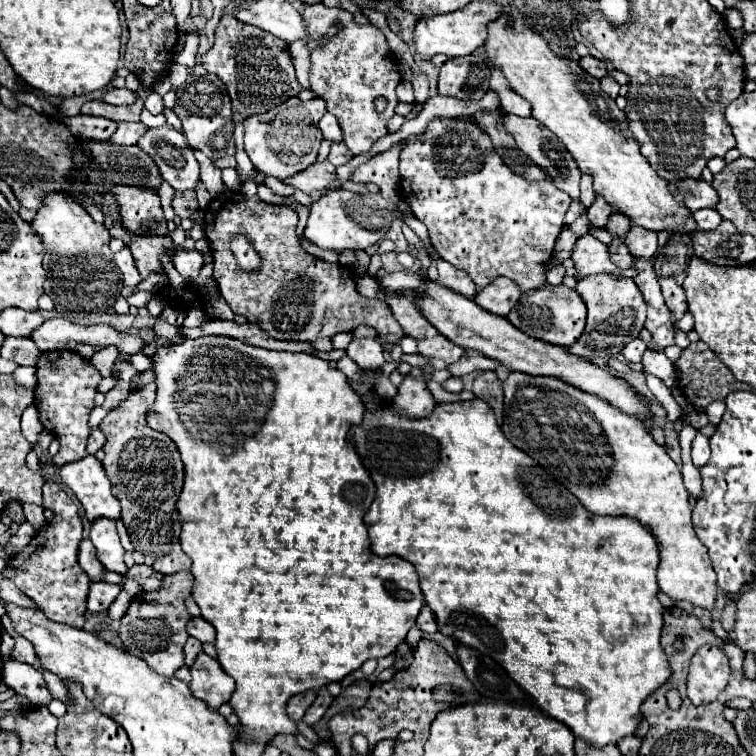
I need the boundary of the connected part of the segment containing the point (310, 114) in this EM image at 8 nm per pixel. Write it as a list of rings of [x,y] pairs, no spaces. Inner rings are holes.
[[[290,97],[286,103],[278,105],[276,109],[248,117],[244,121],[244,147],[254,167],[264,175],[272,175],[282,181],[302,171],[302,167],[314,163],[322,141],[322,131],[318,129],[318,121],[322,119],[324,113],[326,113],[326,101],[320,97],[312,101]]]

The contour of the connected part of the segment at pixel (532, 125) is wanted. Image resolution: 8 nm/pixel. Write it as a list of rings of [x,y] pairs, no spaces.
[[[506,115],[504,119],[504,125],[506,129],[514,135],[516,139],[516,145],[520,151],[524,151],[534,165],[538,165],[550,181],[556,183],[558,189],[562,189],[564,193],[568,193],[572,199],[578,199],[578,183],[580,183],[580,177],[582,173],[578,171],[578,165],[574,163],[572,155],[566,151],[566,147],[560,143],[558,137],[554,137],[552,131],[548,131],[546,127],[542,127],[542,123],[538,123],[536,119],[528,117],[528,119],[522,119],[522,117],[516,117],[516,115]]]

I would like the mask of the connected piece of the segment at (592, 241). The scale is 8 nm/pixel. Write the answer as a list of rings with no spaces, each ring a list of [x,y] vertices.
[[[584,235],[576,241],[572,251],[572,261],[576,265],[576,271],[580,277],[594,275],[594,273],[616,273],[616,275],[627,276],[634,279],[636,270],[634,267],[621,270],[612,261],[608,253],[608,245],[600,243],[592,235]]]

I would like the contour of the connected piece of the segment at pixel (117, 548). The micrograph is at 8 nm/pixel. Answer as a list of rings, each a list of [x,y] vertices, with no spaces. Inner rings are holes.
[[[100,519],[98,523],[92,525],[90,541],[96,547],[96,557],[104,565],[104,569],[126,577],[128,567],[124,563],[124,549],[120,545],[116,525],[110,523],[108,519]]]

